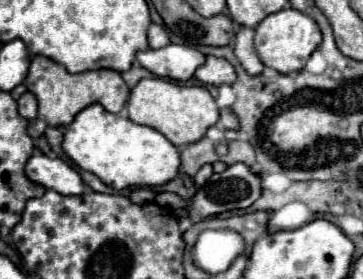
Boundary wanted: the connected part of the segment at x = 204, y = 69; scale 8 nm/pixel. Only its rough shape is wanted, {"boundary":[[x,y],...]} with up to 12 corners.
{"boundary":[[208,57],[196,71],[204,85],[232,85],[236,71],[226,59]]}

